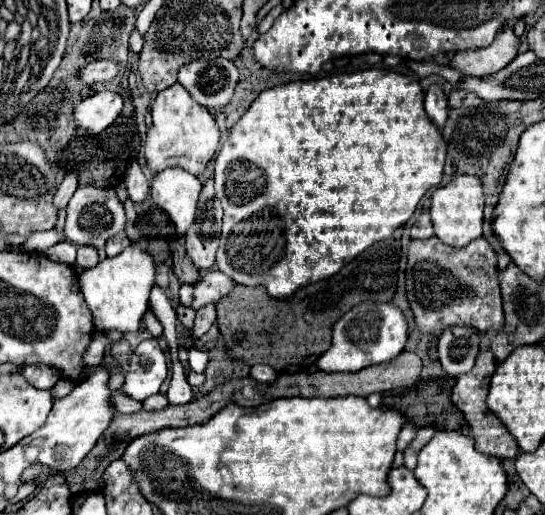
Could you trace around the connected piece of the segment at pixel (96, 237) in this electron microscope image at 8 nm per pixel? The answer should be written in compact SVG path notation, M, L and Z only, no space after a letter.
M79 185L67 205L65 235L75 245L91 245L95 249L105 247L107 239L125 229L125 211L113 189L101 189L95 185Z

